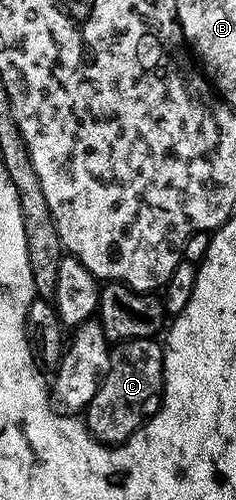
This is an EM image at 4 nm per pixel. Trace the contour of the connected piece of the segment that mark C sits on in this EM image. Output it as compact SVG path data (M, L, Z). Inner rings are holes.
M155 337L126 339L110 350L110 364L83 415L88 433L105 444L122 444L160 411L164 396L164 347Z

